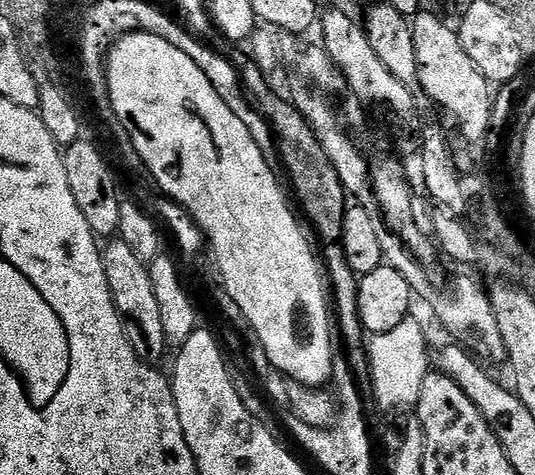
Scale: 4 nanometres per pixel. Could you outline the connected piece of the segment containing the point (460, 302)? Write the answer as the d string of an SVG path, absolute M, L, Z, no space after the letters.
M381 234L381 249L383 262L394 268L412 287L417 296L428 295L428 303L432 306L434 314L440 318L440 323L453 335L457 344L463 345L469 352L477 356L489 355L492 359L504 359L506 348L503 333L500 331L499 321L496 319L495 309L487 290L479 291L472 283L460 283L456 287L456 299L448 291L440 287L432 287L432 279L423 267L421 260L406 246L405 240L400 235Z

